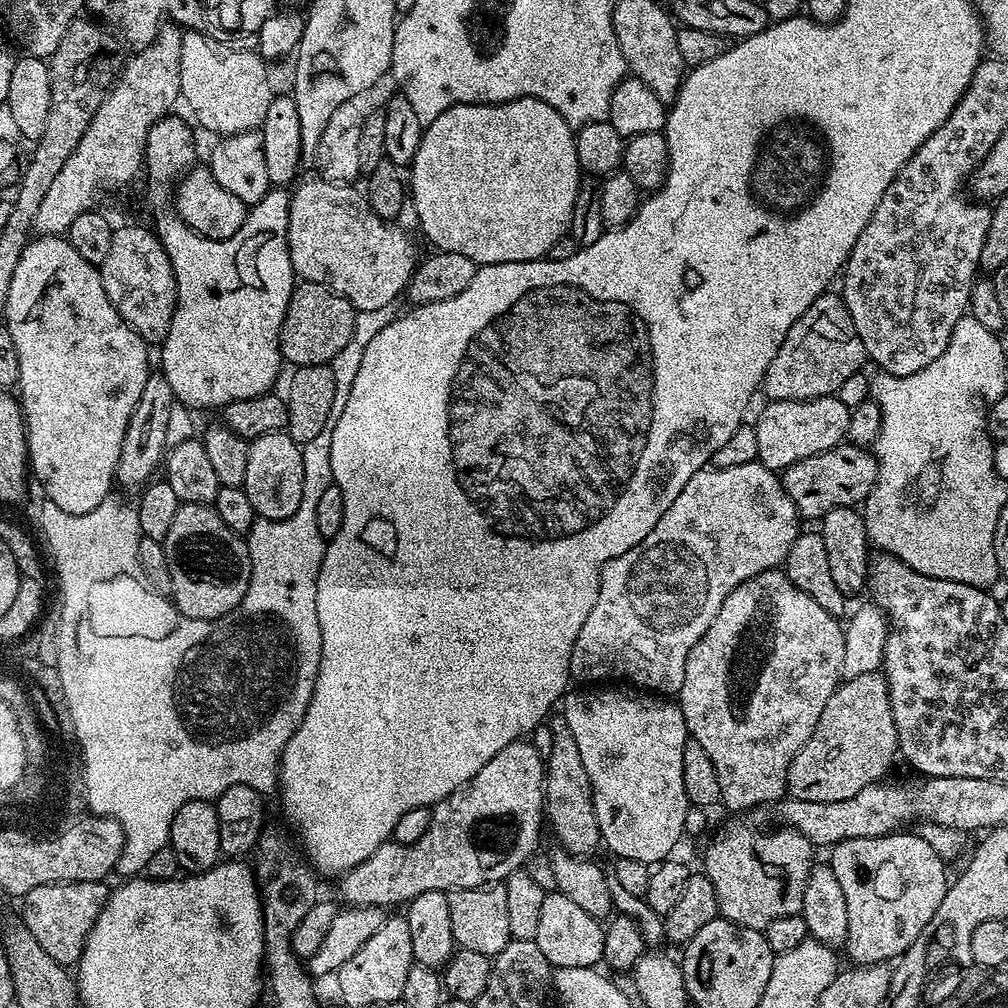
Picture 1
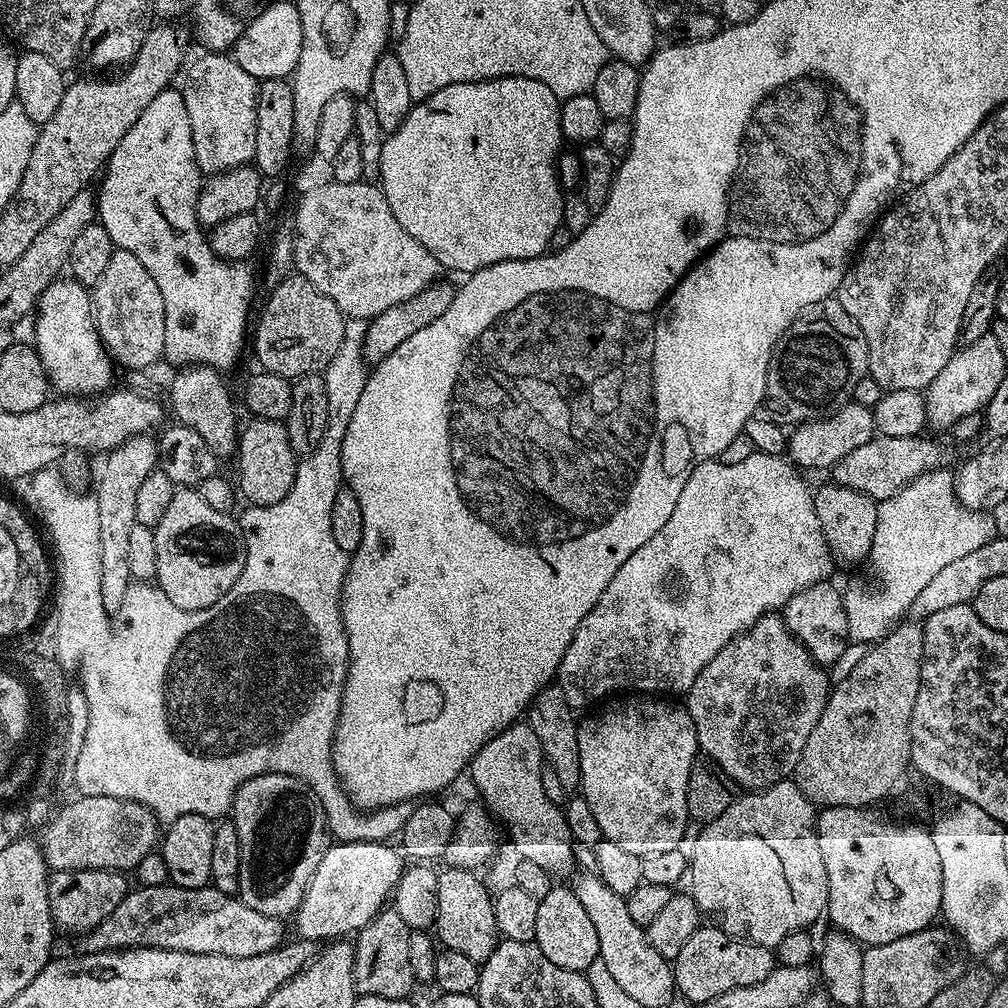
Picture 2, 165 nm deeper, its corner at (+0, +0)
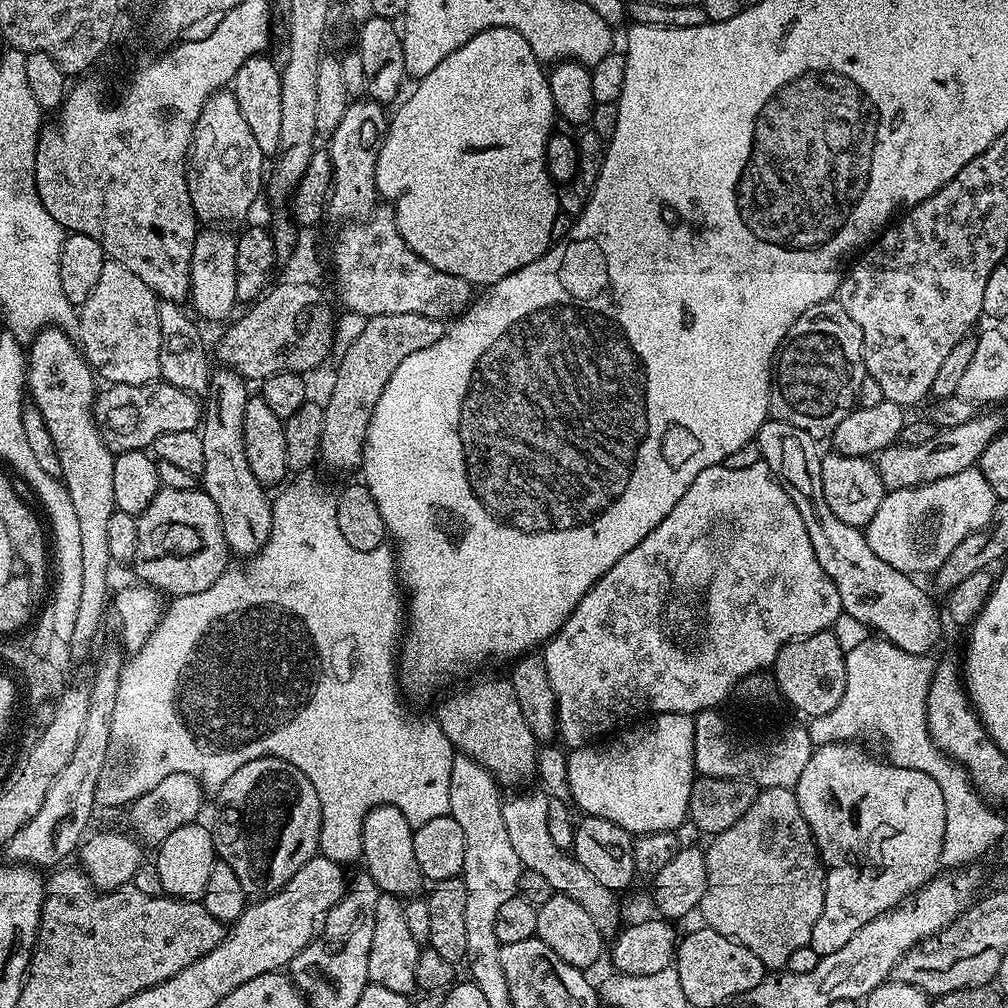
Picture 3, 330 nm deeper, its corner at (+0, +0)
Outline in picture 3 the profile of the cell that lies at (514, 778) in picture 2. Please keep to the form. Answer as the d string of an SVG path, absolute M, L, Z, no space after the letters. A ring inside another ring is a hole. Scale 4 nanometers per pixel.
M480 676L473 684L452 692L434 711L442 734L446 734L457 753L473 756L501 785L528 780L536 772L538 742L522 718L518 698L511 679L500 676Z

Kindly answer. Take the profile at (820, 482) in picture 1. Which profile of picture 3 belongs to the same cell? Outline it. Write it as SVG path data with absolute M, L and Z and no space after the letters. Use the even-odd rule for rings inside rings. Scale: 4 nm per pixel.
M984 410L970 422L962 422L962 426L939 429L937 437L930 442L919 443L918 446L897 442L883 448L874 463L885 489L917 488L920 484L929 484L938 478L950 478L950 474L958 474L979 465L982 450L986 450L993 438L1004 431L1004 420L996 410Z

